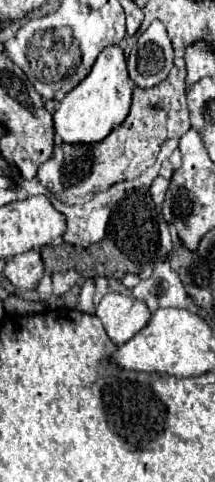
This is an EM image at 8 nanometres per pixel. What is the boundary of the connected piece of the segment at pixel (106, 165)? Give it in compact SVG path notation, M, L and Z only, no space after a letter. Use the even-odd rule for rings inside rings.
M175 60L169 76L151 90L133 90L133 104L127 120L115 128L103 142L95 146L67 146L55 144L51 160L39 166L39 182L61 202L85 204L97 192L107 190L119 180L129 180L151 168L157 160L159 148L167 138L181 138L189 130L189 110L185 104L185 62ZM161 106L161 110L151 110Z

